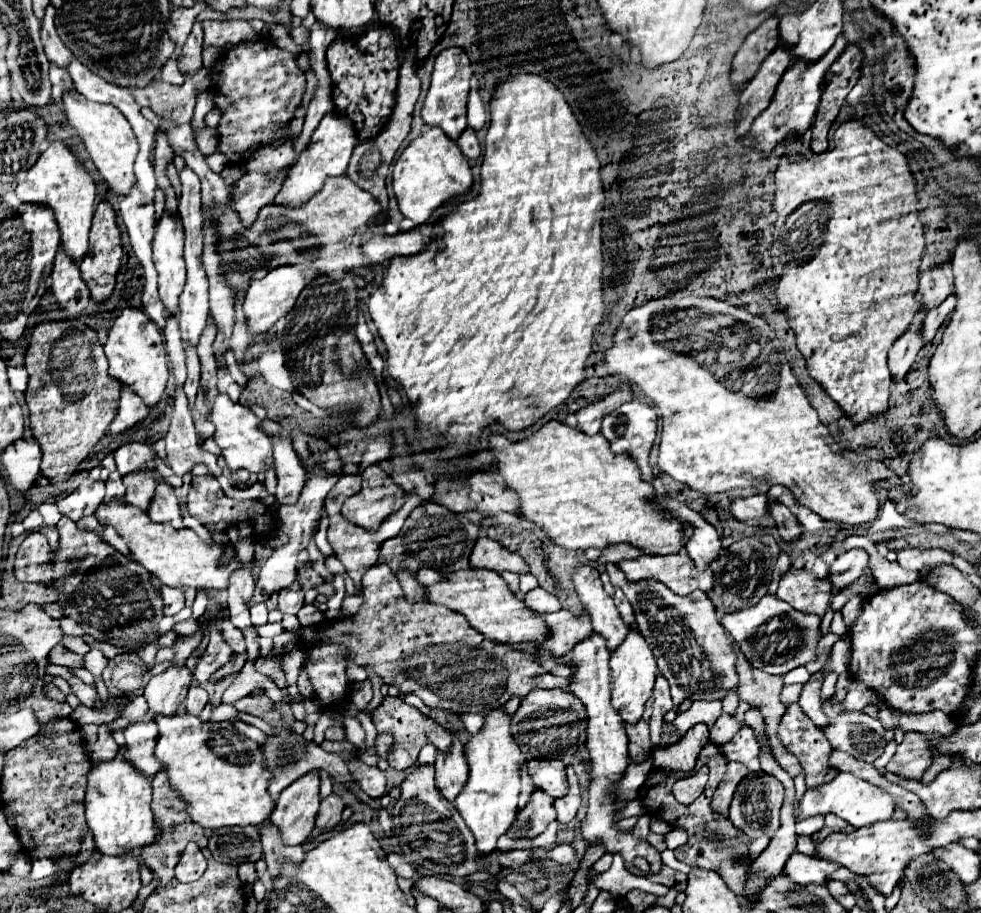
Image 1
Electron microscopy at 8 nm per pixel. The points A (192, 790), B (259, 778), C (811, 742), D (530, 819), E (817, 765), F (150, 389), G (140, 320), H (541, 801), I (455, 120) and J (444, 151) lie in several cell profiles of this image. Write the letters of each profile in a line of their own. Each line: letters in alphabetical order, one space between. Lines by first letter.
A B
C E
D H
F G
I
J

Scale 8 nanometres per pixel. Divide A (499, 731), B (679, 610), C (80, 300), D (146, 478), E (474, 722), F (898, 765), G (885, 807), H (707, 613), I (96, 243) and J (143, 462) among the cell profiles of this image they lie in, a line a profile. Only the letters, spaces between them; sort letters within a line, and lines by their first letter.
A
B H
C
D
E
F
G
I
J

